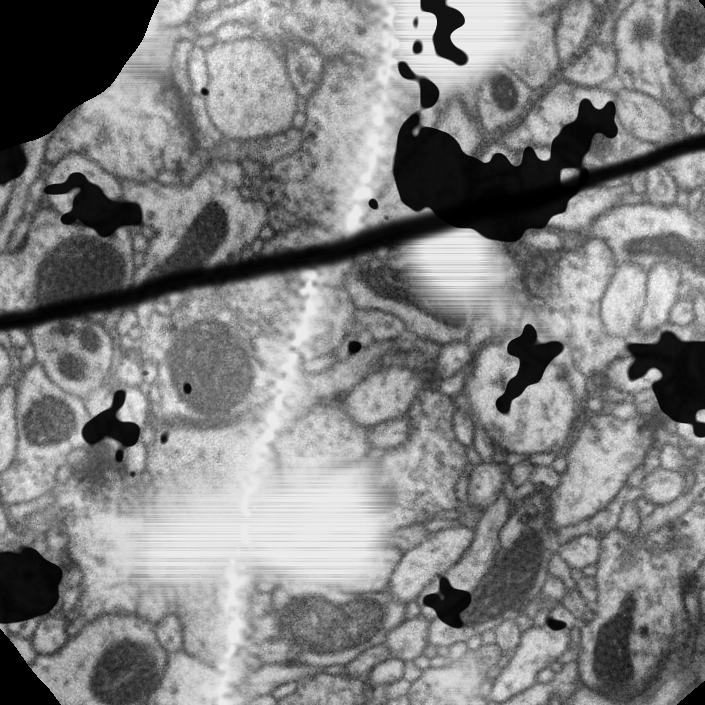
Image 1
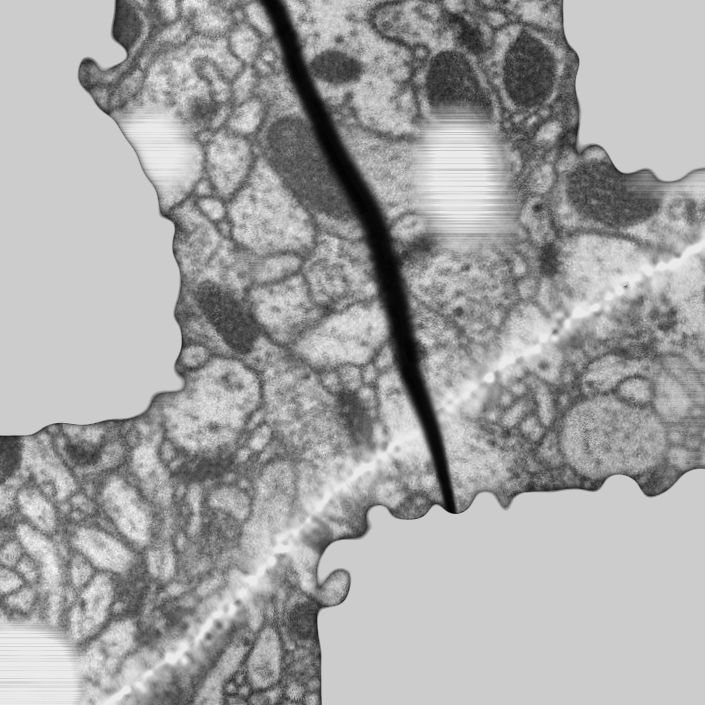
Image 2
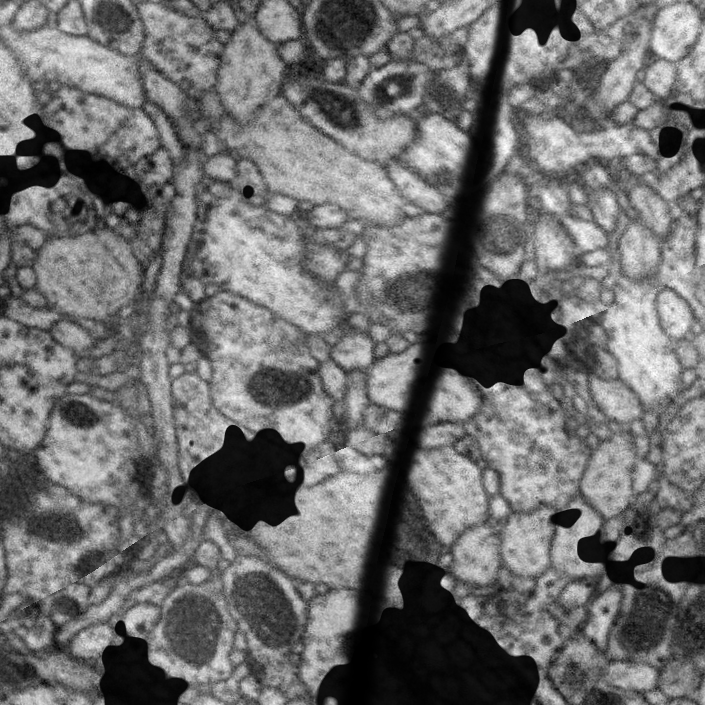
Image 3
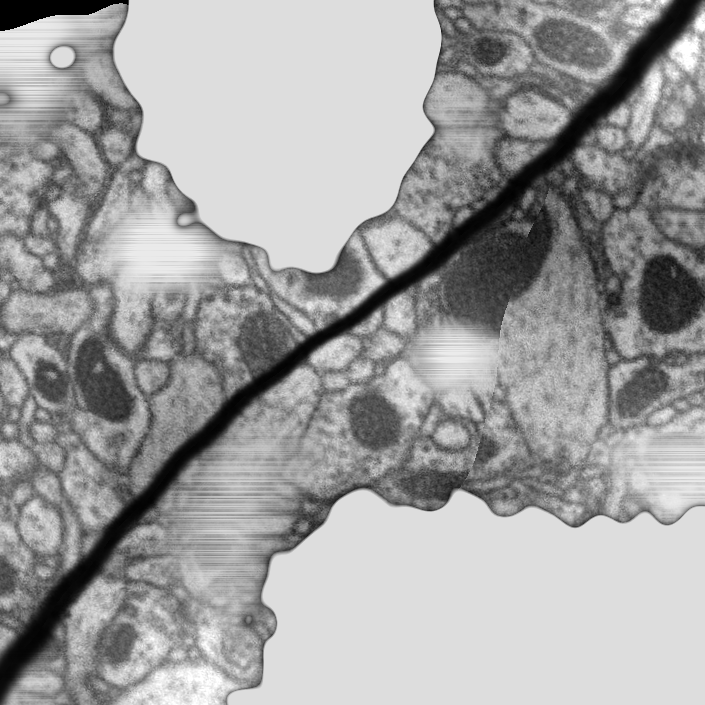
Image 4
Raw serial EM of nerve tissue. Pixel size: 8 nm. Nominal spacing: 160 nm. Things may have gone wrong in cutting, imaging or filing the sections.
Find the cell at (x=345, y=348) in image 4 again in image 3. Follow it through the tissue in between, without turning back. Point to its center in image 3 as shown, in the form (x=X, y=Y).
(x=352, y=352)

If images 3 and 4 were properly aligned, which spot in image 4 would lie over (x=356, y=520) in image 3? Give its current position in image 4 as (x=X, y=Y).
(x=531, y=336)

